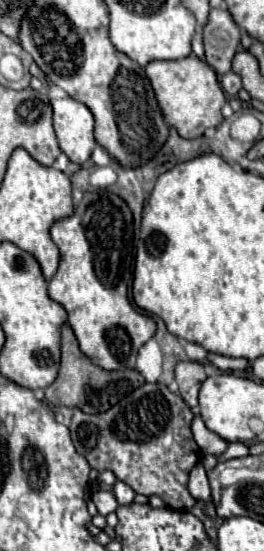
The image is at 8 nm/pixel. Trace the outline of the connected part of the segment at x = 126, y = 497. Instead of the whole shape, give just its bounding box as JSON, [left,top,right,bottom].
[113,480,135,506]

